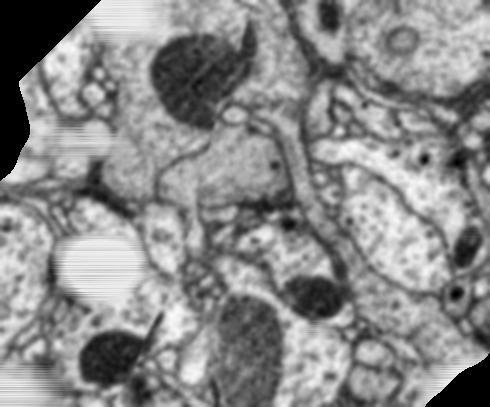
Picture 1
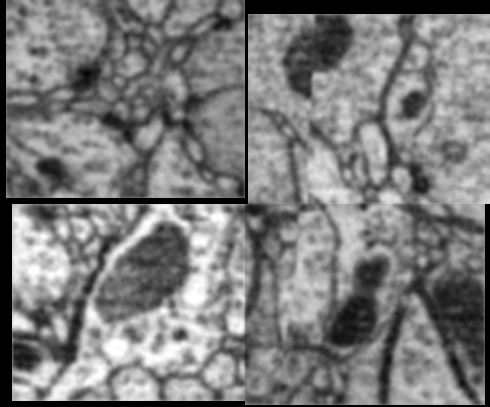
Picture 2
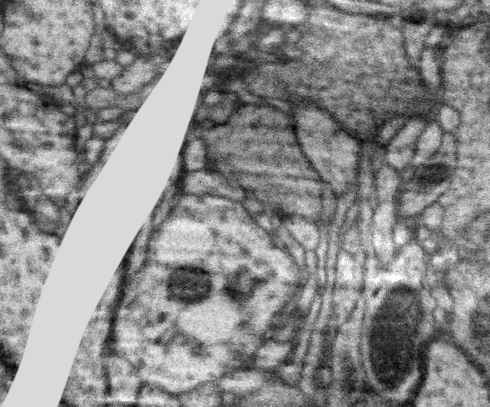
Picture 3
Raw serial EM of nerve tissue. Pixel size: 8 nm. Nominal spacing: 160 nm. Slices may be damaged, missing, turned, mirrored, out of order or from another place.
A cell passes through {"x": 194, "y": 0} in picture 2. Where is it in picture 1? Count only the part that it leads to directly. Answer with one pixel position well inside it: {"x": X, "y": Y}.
{"x": 77, "y": 164}

